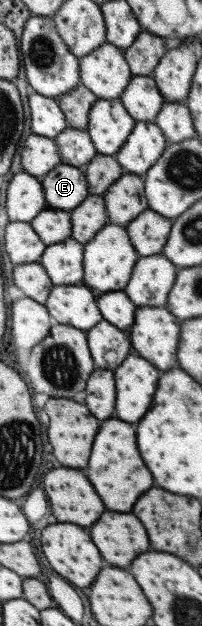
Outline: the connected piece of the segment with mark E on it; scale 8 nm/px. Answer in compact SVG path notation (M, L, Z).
M58 163L41 179L47 207L71 211L87 196L87 182L82 168Z

